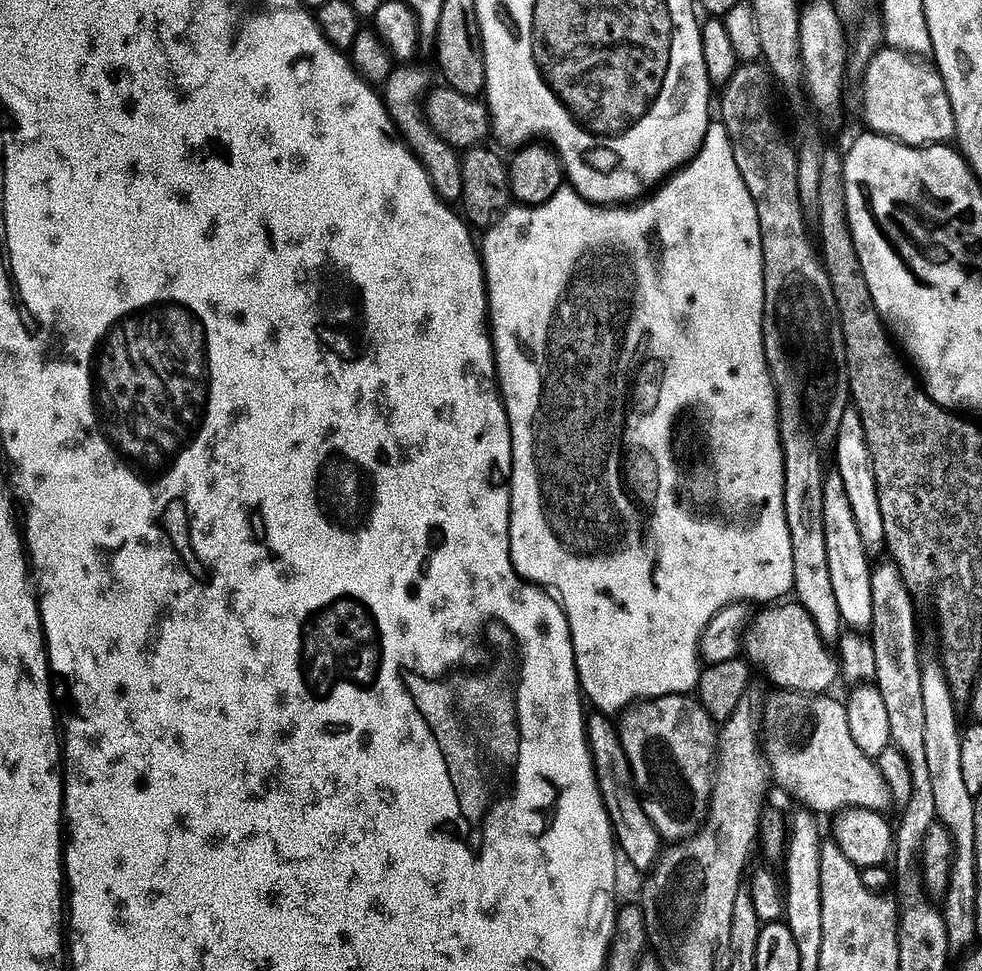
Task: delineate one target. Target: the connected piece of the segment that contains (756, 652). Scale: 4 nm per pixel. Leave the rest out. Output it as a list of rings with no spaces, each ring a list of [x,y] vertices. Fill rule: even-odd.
[[[780,602],[775,606],[765,607],[768,608],[765,612],[760,612],[757,616],[755,613],[751,617],[742,641],[743,651],[747,659],[757,669],[760,667],[779,689],[806,692],[809,696],[831,693],[836,679],[839,681],[842,676],[841,662],[818,634],[814,618],[806,614],[800,603],[788,603]]]

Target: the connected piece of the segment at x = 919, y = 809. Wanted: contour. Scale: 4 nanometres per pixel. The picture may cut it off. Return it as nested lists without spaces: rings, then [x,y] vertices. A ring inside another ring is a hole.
[[[886,560],[873,567],[871,576],[872,627],[870,639],[876,658],[875,685],[878,687],[888,711],[893,747],[906,758],[910,766],[912,794],[903,807],[902,820],[897,823],[894,840],[904,855],[910,856],[918,848],[918,840],[936,826],[937,803],[930,781],[930,768],[926,759],[926,714],[922,706],[921,667],[918,658],[918,632],[914,596],[901,576],[895,561]]]

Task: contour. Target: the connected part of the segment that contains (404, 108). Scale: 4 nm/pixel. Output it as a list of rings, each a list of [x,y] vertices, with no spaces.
[[[404,62],[399,66],[393,67],[388,83],[383,85],[382,99],[384,105],[388,107],[388,112],[392,116],[393,122],[396,124],[397,133],[402,137],[408,149],[414,153],[422,162],[422,166],[426,170],[426,174],[430,178],[430,182],[434,186],[434,190],[439,194],[441,200],[445,204],[452,206],[463,201],[464,198],[464,183],[462,182],[462,156],[459,151],[450,147],[442,140],[428,125],[428,120],[424,113],[425,97],[428,96],[430,89],[433,87],[432,76],[424,68],[419,68],[419,63]]]

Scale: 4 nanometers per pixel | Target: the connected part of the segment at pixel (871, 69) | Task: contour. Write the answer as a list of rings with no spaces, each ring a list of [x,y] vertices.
[[[884,46],[862,73],[864,106],[862,116],[872,116],[867,127],[873,133],[890,136],[902,144],[927,146],[948,144],[956,139],[954,110],[946,86],[935,67],[925,61]]]

